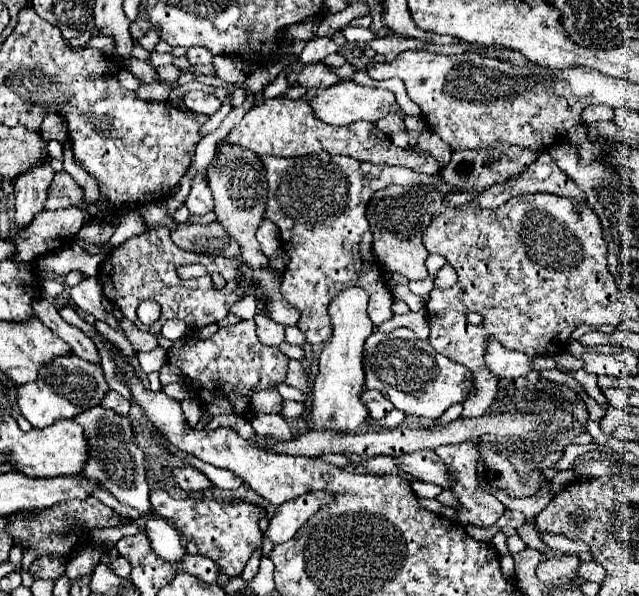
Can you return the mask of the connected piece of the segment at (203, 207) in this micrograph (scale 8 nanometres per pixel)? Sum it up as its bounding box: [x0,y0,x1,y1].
[185,171,213,215]

